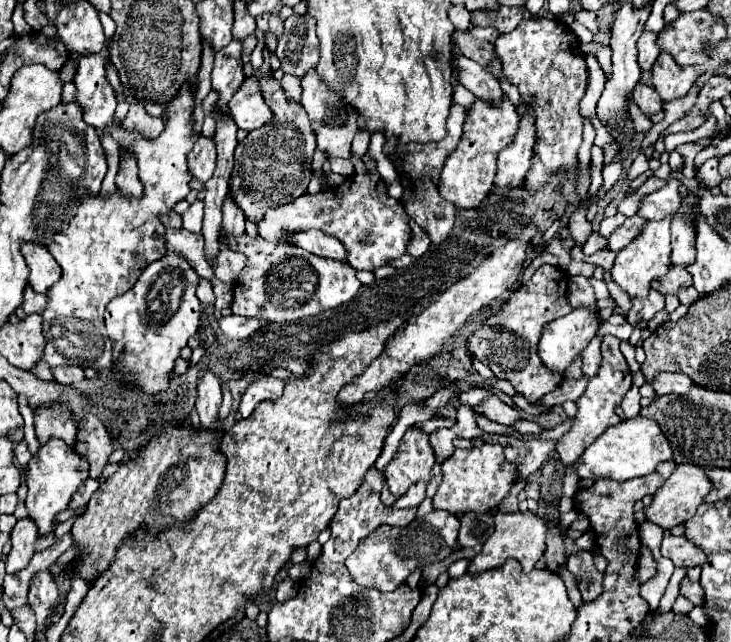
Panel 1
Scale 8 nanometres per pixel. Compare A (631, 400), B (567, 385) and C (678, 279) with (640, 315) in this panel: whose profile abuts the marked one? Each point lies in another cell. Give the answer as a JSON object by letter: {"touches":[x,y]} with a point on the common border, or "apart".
{"A":"apart","B":"apart","C":{"touches":[658,292]}}

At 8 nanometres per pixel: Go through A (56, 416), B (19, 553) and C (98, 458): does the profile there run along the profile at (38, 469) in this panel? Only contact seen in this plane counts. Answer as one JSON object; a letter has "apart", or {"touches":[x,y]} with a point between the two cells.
{"A":{"touches":[61,439]},"B":{"touches":[35,525]},"C":{"touches":[85,459]}}

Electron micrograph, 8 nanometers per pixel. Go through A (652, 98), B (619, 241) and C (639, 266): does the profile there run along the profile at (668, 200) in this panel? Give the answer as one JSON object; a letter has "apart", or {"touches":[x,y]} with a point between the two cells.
{"A":"apart","B":{"touches":[642,217]},"C":{"touches":[660,219]}}

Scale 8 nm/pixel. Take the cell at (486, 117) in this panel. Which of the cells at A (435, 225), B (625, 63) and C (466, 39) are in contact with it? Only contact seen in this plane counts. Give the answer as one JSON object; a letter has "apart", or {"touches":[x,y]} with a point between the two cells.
{"A":{"touches":[445,162]},"B":"apart","C":"apart"}

